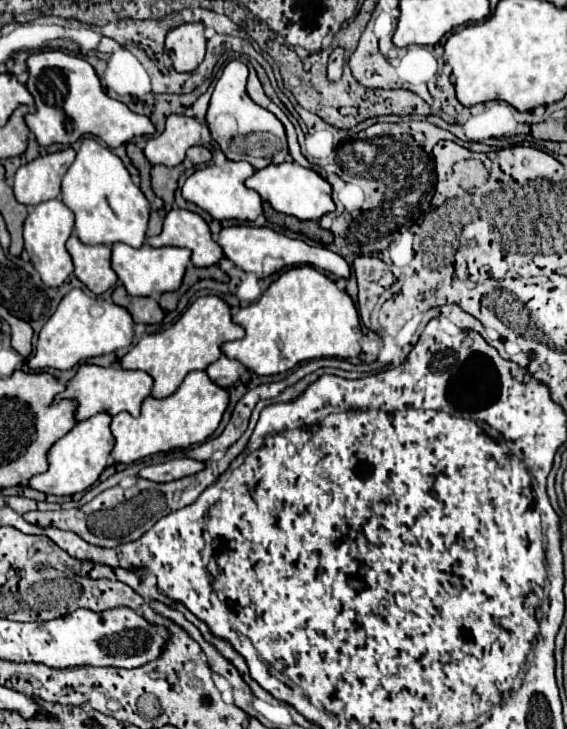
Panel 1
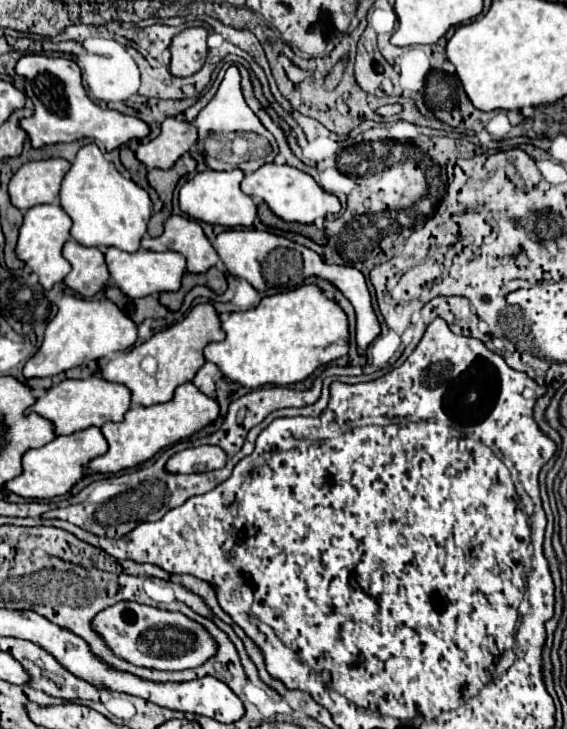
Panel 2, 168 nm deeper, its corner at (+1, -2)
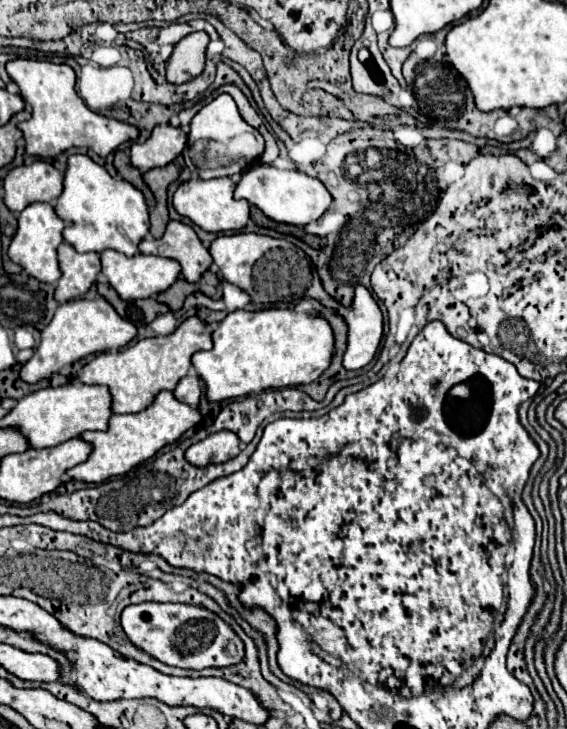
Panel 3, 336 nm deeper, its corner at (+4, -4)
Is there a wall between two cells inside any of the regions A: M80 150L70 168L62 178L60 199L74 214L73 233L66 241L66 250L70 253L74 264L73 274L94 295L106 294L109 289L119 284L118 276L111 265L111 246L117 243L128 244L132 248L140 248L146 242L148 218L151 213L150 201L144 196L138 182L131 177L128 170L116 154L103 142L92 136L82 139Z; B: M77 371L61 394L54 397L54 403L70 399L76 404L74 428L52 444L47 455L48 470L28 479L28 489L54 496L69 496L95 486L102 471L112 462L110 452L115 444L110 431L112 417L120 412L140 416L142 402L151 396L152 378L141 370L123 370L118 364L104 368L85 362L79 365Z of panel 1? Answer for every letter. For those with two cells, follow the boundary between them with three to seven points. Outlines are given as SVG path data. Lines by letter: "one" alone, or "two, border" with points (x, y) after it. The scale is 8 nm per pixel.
A: two, border (74, 231), (77, 237), (86, 244), (102, 243), (110, 247)
B: two, border (111, 417), (105, 411), (100, 411), (75, 423)

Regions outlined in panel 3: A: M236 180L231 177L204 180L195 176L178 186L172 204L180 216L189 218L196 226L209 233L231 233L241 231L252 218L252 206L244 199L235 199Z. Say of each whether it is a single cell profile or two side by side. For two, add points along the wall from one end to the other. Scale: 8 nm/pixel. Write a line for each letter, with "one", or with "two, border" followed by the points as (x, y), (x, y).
A: one

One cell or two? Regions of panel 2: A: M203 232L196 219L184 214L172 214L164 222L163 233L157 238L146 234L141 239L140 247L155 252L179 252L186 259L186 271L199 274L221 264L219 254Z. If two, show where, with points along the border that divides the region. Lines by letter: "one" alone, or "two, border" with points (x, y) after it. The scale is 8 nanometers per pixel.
A: one

